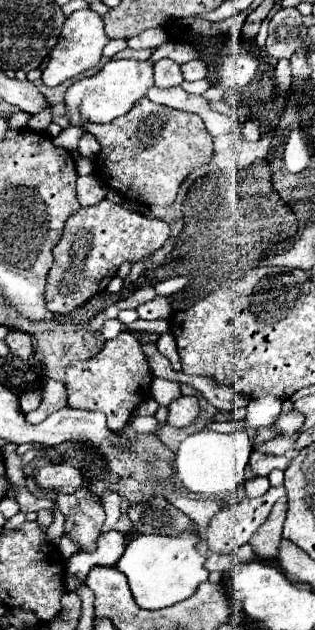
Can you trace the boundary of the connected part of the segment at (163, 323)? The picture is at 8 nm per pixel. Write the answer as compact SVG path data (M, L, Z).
M138 319L131 324L124 325L127 331L137 330L146 331L150 333L157 333L159 335L166 333L170 330L170 325L168 325L168 320L154 320L148 321L143 319Z

